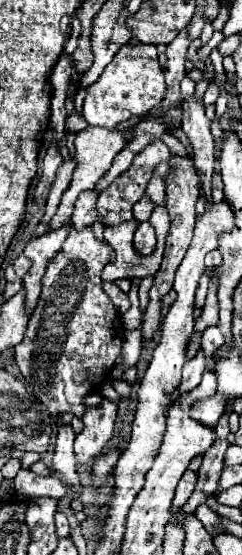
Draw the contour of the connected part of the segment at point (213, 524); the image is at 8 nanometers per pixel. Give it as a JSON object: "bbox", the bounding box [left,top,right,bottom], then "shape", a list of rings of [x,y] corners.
{"bbox":[195,505,225,535],"shape":[[[199,505],[197,511],[195,511],[195,515],[203,521],[203,525],[207,525],[207,531],[209,531],[211,535],[213,535],[213,533],[221,533],[221,531],[225,531],[225,529],[219,525],[219,515],[213,513],[207,505]]]}

